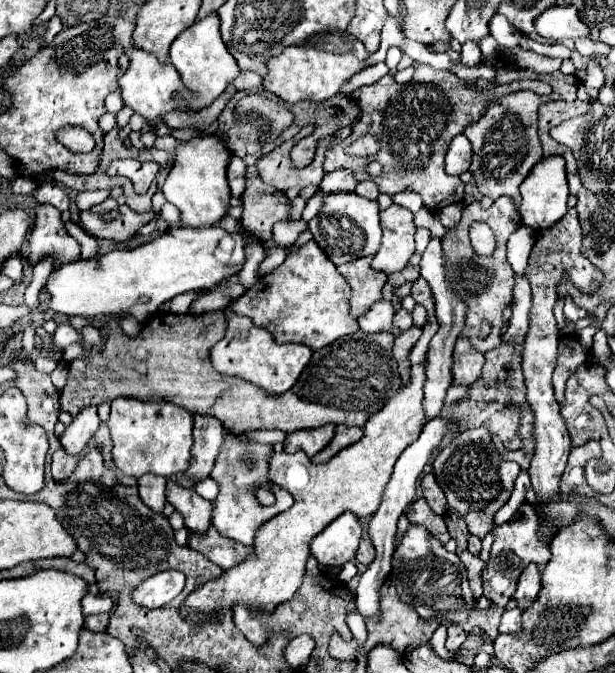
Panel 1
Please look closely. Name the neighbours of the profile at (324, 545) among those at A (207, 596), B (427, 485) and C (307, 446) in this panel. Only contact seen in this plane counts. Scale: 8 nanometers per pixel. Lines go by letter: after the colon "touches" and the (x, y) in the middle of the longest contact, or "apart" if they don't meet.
A: touches (327, 525)
B: apart
C: apart

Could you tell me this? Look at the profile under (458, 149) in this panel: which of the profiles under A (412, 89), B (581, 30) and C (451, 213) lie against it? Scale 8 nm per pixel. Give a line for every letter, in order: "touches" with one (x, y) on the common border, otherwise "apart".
A: touches (445, 155)
B: apart
C: apart

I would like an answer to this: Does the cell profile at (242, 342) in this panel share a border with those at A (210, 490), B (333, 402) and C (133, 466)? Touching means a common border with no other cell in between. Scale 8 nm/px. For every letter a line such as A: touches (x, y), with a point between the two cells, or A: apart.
A: apart
B: touches (254, 384)
C: apart

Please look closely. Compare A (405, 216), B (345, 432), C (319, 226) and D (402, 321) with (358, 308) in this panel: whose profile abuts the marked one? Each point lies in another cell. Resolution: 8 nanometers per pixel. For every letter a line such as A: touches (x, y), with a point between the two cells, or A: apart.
A: touches (376, 268)
B: apart
C: touches (354, 260)
D: apart

